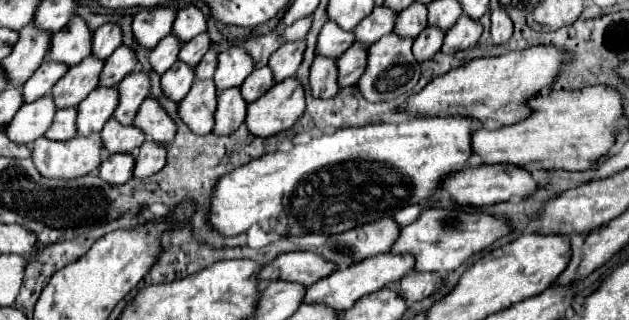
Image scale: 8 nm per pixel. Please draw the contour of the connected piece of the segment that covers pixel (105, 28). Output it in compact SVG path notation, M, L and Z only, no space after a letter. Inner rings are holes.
M103 24L93 32L91 38L91 54L99 60L109 58L113 50L121 46L121 28L117 24Z

